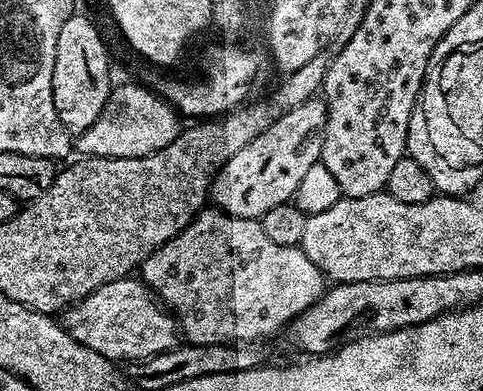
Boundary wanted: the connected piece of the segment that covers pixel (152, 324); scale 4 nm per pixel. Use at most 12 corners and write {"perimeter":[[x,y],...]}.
{"perimeter":[[136,277],[63,312],[74,341],[113,361],[178,343],[176,316]]}

